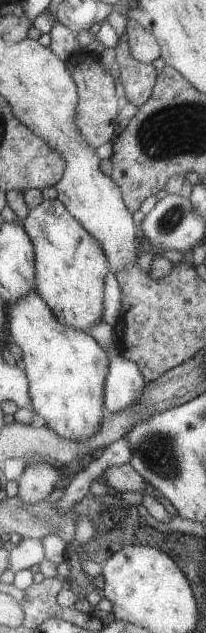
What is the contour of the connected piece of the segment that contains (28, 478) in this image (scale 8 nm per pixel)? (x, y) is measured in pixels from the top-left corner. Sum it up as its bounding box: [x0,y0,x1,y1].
[16,462,61,504]

